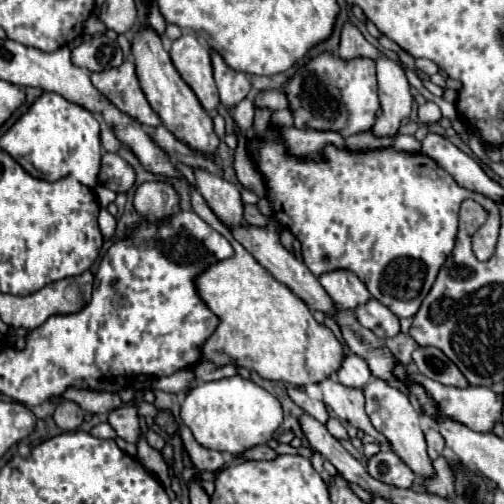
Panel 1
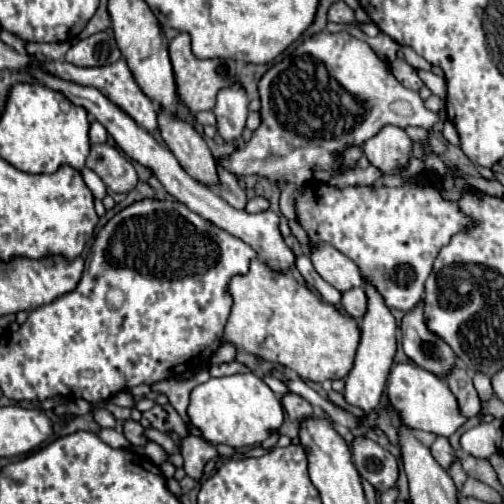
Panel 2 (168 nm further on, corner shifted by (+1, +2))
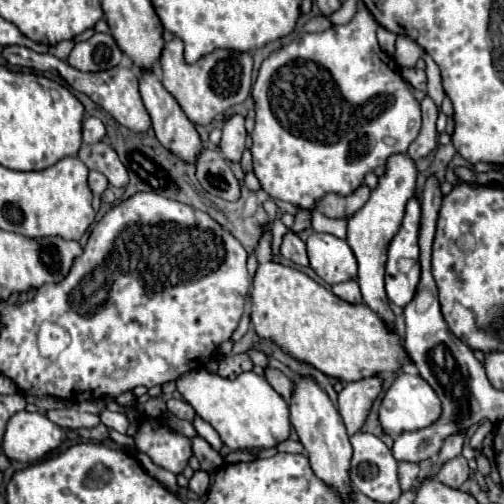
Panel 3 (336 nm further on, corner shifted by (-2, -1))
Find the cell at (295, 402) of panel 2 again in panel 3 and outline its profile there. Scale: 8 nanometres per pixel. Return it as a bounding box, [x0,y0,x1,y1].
[265,365,293,399]

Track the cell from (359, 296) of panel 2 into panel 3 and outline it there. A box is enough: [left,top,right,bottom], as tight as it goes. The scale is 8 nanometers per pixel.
[331,279,363,303]

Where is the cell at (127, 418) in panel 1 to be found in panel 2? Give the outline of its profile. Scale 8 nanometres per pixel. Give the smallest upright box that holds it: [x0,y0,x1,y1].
[94,404,116,428]

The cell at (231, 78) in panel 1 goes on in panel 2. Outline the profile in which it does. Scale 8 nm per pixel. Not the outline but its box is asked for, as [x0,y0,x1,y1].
[214,82,248,142]

